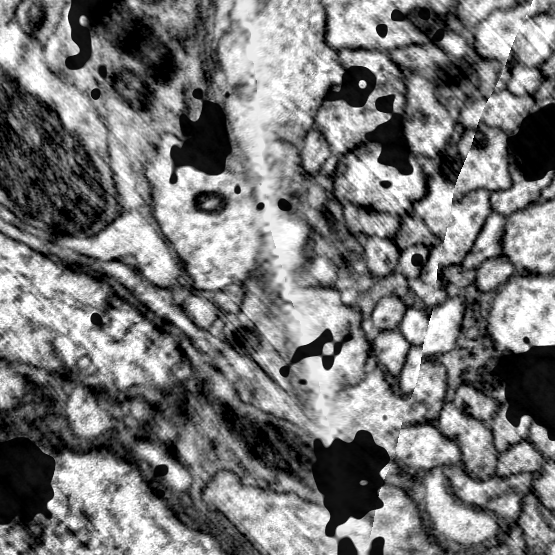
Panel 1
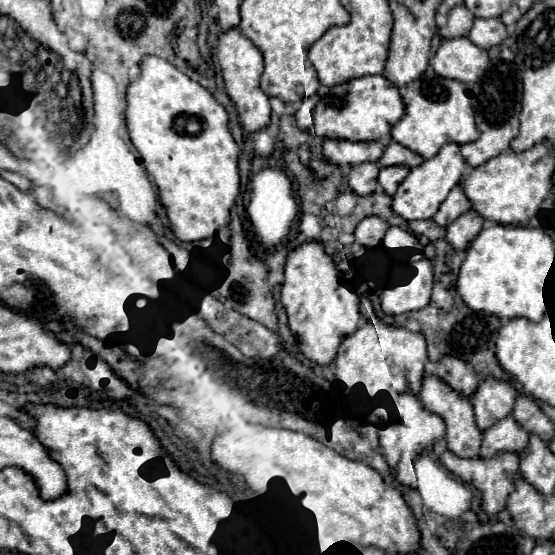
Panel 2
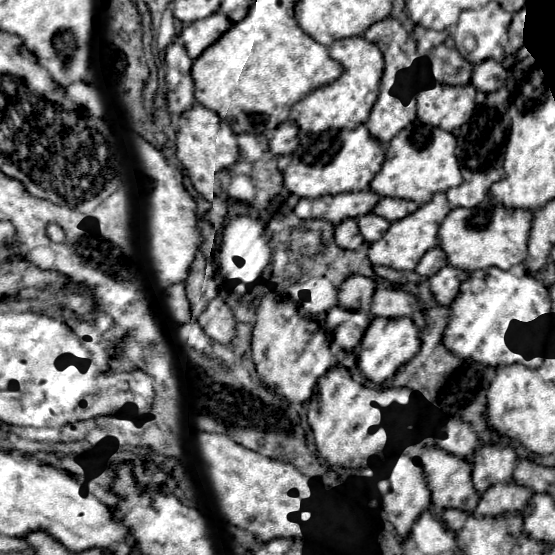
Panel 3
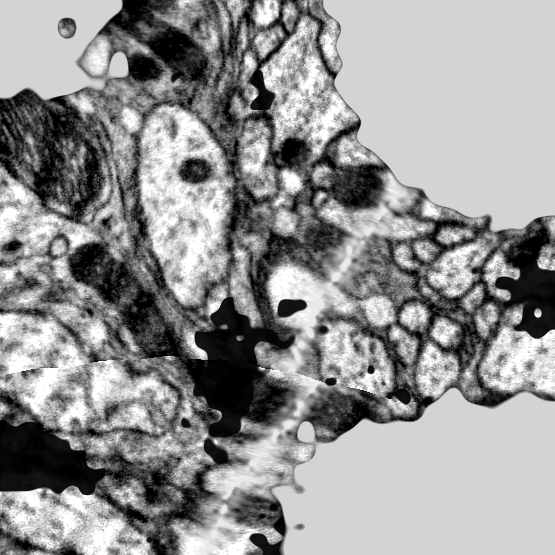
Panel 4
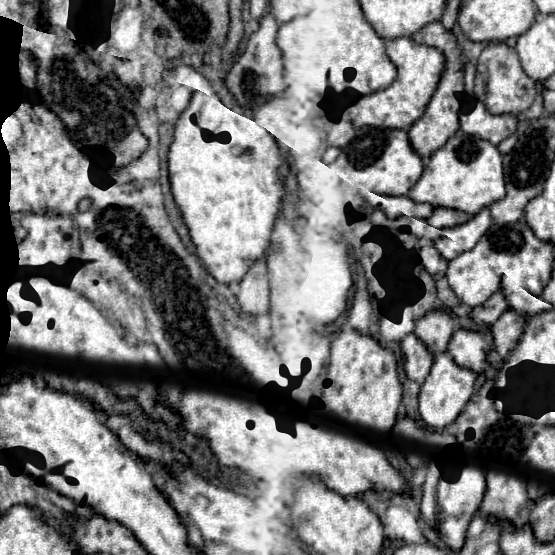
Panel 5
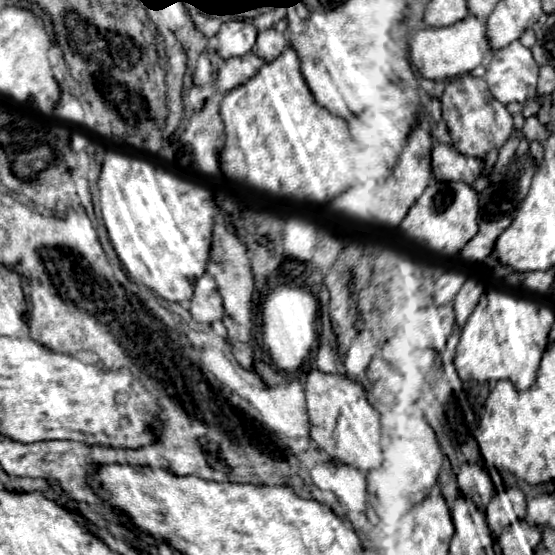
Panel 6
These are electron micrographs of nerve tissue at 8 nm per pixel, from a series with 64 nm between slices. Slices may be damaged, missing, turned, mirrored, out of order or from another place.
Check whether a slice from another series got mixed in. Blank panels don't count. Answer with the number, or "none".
none

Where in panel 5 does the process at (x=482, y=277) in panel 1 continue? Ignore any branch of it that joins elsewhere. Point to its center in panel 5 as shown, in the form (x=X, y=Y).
(x=506, y=333)

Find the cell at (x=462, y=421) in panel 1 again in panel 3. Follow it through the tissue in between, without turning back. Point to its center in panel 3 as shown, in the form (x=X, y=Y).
(x=450, y=483)

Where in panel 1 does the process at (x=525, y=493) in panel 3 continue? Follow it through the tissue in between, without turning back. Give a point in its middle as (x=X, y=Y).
(x=522, y=457)

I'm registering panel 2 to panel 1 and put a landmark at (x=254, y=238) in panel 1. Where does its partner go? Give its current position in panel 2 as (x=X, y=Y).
(x=233, y=174)

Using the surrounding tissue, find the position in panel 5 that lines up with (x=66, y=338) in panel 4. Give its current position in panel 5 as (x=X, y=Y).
(x=97, y=324)

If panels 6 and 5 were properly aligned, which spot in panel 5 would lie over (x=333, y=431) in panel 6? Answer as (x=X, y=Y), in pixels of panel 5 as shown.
(x=348, y=405)

